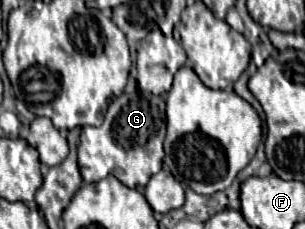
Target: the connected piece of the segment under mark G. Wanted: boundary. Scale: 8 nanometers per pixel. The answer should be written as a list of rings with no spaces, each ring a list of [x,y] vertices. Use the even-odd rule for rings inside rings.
[[[123,94],[119,100],[113,100],[107,108],[105,120],[101,126],[85,126],[81,130],[79,142],[79,170],[85,182],[99,182],[107,174],[117,174],[117,180],[129,188],[145,188],[149,178],[161,170],[163,162],[163,140],[165,140],[165,118],[161,114],[161,98],[155,96],[155,102],[147,100],[143,94]]]

